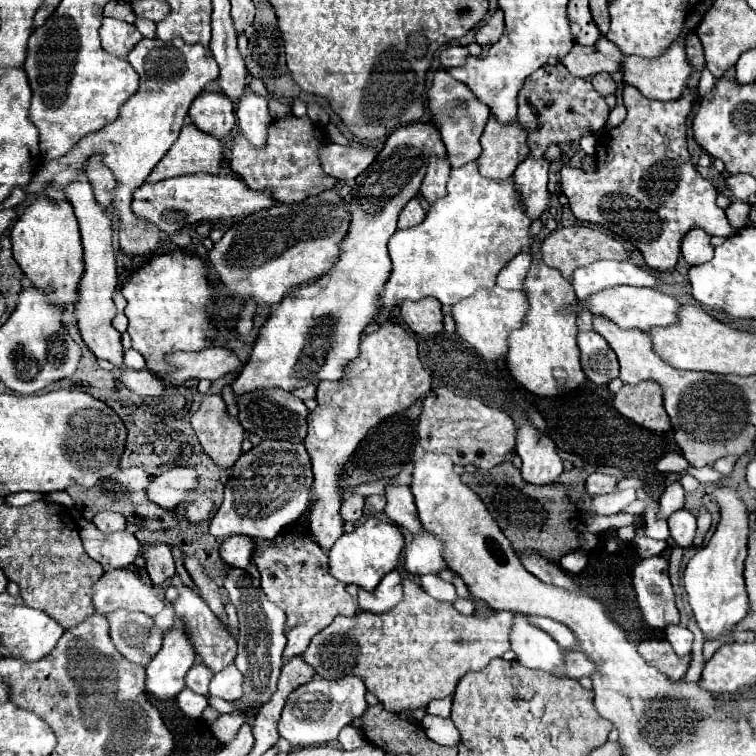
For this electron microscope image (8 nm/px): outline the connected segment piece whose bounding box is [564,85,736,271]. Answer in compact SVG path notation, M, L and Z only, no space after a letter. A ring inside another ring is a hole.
M626 85L622 97L628 115L618 127L600 135L596 171L578 175L578 189L564 189L574 217L602 225L630 241L654 271L672 271L676 267L682 239L682 257L688 265L710 261L714 255L710 235L732 237L736 231L730 227L724 209L716 205L718 193L714 185L698 177L686 149L686 117L692 95L676 101L652 101L636 87ZM696 227L704 231L690 231Z

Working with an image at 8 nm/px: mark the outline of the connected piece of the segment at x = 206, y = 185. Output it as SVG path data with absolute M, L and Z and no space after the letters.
M192 173L192 175L164 179L158 183L144 183L144 187L140 187L134 195L132 211L136 211L136 215L140 215L142 219L150 219L164 233L172 235L174 231L180 231L184 225L190 225L190 223L250 215L274 203L276 201L270 195L248 189L244 181L240 181L234 175Z

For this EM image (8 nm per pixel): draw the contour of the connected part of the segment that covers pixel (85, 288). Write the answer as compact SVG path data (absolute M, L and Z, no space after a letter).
M86 171L78 173L78 179L68 183L64 187L66 199L74 207L74 215L80 223L80 235L82 235L82 247L84 247L84 273L80 277L78 285L78 301L74 303L74 315L78 319L80 335L88 349L98 357L114 363L116 367L124 367L122 363L122 343L120 333L112 327L112 319L116 315L114 307L114 291L116 291L116 257L112 251L112 217L104 211L104 207L96 201L94 191L90 187Z

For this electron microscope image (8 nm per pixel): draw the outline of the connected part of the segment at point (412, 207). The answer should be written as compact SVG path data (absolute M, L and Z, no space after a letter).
M414 197L414 199L410 199L406 205L404 205L404 209L400 211L400 217L398 217L398 227L400 229L408 229L408 227L414 227L414 225L418 225L418 223L422 223L424 221L424 209L422 209L422 205L420 205L420 201Z

